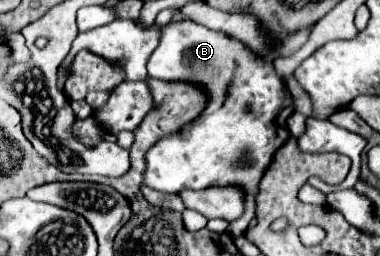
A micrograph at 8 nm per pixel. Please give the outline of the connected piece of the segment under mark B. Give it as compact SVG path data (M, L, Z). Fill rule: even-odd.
M193 21L171 23L163 27L159 47L151 55L151 61L147 63L147 71L151 79L175 79L175 81L195 83L207 93L207 107L201 111L199 117L183 125L179 133L163 137L155 147L149 149L145 185L165 193L179 193L183 189L205 189L211 185L241 183L247 189L247 197L249 197L247 213L243 213L243 219L233 221L227 229L227 233L231 233L231 237L237 239L239 235L245 233L249 221L255 217L255 193L259 189L259 181L265 169L269 167L275 151L289 139L287 119L293 115L295 105L285 81L277 75L273 61L259 57L239 39L223 31L207 29L205 25Z

